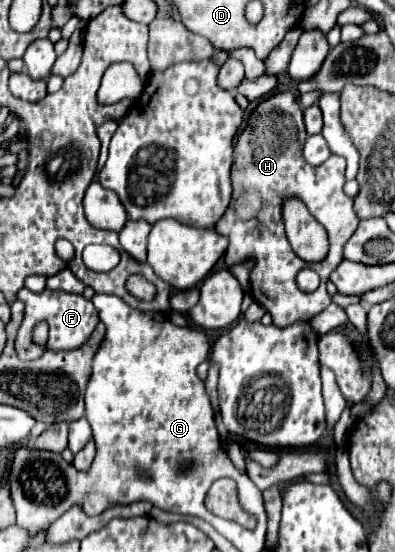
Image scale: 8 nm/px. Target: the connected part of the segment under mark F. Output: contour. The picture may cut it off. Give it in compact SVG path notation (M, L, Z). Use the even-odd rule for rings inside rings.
M22 288L18 292L18 300L22 300L26 304L24 320L22 320L22 326L20 326L18 336L16 336L16 354L20 360L36 360L42 356L44 350L80 348L90 338L96 324L100 322L100 318L96 318L96 308L82 294L70 294L64 290L48 290L48 288L40 294L34 294L34 292ZM42 320L46 320L50 326L50 338L48 338L46 346L38 346L32 342L32 328Z

